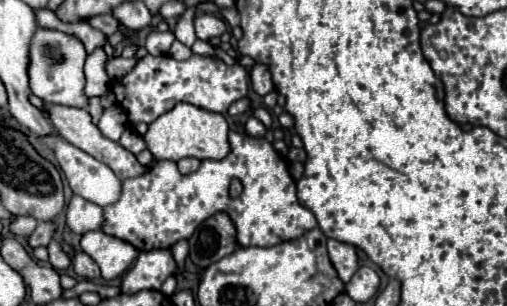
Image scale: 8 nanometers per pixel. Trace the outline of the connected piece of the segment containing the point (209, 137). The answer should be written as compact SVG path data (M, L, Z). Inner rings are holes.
M178 103L174 111L168 111L166 115L160 115L154 123L150 123L148 133L144 135L144 141L148 145L148 151L154 155L154 161L146 165L148 169L154 167L158 161L180 161L184 157L194 157L200 161L202 159L220 161L230 151L228 123L224 115L194 107L188 103Z

